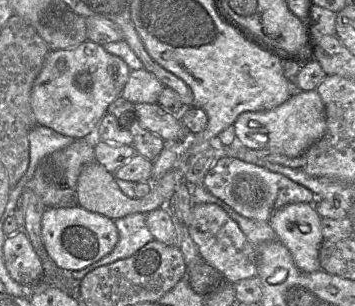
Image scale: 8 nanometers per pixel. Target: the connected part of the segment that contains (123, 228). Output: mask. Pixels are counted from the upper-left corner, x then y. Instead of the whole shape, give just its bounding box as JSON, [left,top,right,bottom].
[68,213,154,281]

